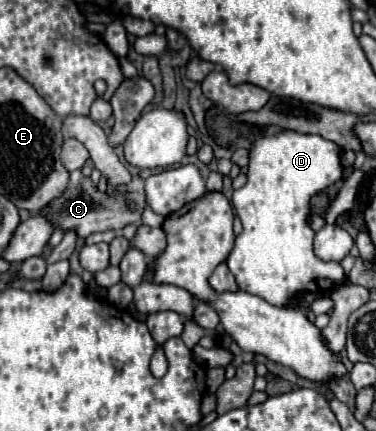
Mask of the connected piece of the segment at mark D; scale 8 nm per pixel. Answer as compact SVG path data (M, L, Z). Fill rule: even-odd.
M281 132L277 136L261 136L251 148L251 162L247 172L247 184L233 192L231 204L243 222L243 232L235 238L235 246L227 258L227 266L233 272L239 288L249 294L259 294L273 306L285 306L297 292L329 292L345 282L345 272L339 262L323 262L313 254L313 230L307 224L309 200L319 190L341 180L339 146L299 132Z

